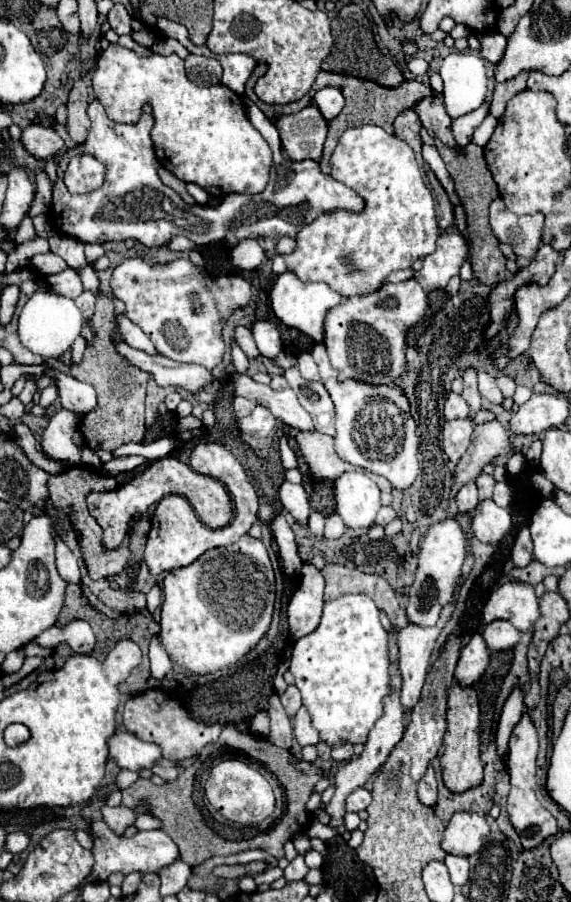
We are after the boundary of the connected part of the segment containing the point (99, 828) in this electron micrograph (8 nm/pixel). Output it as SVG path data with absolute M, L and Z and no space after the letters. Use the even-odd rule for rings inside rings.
M93 821L91 823L91 837L95 841L93 855L95 855L95 867L93 873L97 873L97 881L107 881L109 873L121 871L121 873L157 873L161 867L171 865L179 857L179 849L173 843L173 839L165 831L139 831L133 837L117 837L105 821Z

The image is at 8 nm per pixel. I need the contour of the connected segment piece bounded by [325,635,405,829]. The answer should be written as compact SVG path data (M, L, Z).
M389 635L389 651L391 651L391 661L393 661L393 665L391 665L391 687L393 687L393 693L385 699L385 713L383 713L383 717L375 723L375 727L371 729L363 753L361 753L359 757L351 759L349 763L345 763L345 765L337 771L337 775L335 775L335 779L333 779L333 783L335 783L335 795L333 795L333 799L325 805L325 813L331 817L329 827L333 827L333 829L343 827L343 817L345 817L345 799L347 799L347 795L349 795L351 791L363 787L363 785L369 781L369 777L371 777L373 773L379 771L379 767L385 763L385 759L389 757L389 753L393 751L393 747L401 741L403 731L405 731L403 707L401 707L401 703L399 703L399 691L401 691L401 673L399 673L399 661L397 661L399 653L397 653L395 637L391 637L391 635Z

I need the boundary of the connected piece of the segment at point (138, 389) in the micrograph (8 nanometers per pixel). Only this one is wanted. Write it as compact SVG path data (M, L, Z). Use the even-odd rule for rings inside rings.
M105 293L97 295L97 313L93 317L93 325L97 331L97 337L91 345L87 345L85 357L79 365L69 365L65 367L59 363L59 359L49 359L49 365L61 373L67 373L79 381L85 381L97 389L99 397L99 407L87 415L83 415L79 423L79 431L85 437L87 447L91 449L103 449L103 451L113 451L123 443L131 441L143 441L145 437L145 385L149 379L147 371L141 371L133 367L125 357L117 355L115 345L113 345L113 335L115 335L115 305L113 299Z

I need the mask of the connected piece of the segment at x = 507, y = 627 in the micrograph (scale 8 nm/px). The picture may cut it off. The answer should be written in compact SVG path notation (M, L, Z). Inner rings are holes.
M493 621L485 625L483 639L491 651L507 651L519 643L519 631L509 621Z

